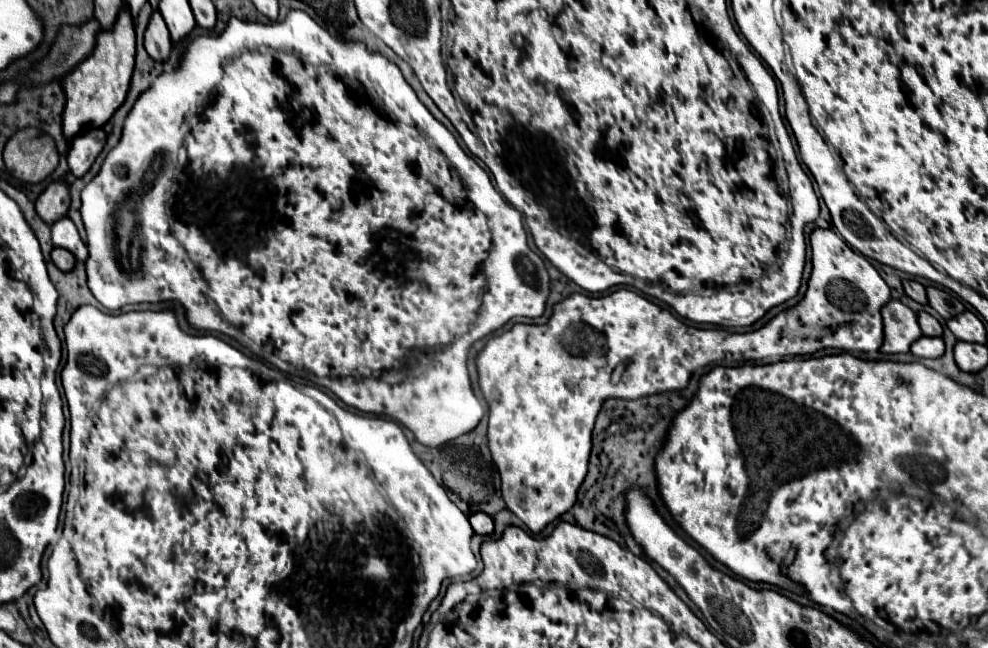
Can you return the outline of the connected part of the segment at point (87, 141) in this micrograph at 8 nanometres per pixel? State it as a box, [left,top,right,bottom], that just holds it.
[67,129,107,177]

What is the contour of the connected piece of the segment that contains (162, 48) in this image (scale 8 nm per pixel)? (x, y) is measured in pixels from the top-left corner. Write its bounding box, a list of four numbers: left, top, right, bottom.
[145,11,171,63]

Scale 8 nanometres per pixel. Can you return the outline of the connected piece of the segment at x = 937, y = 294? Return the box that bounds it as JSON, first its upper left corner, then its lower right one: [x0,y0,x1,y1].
[927,287,965,319]

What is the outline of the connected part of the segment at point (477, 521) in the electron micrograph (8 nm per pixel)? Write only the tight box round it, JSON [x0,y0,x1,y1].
[469,513,493,535]

